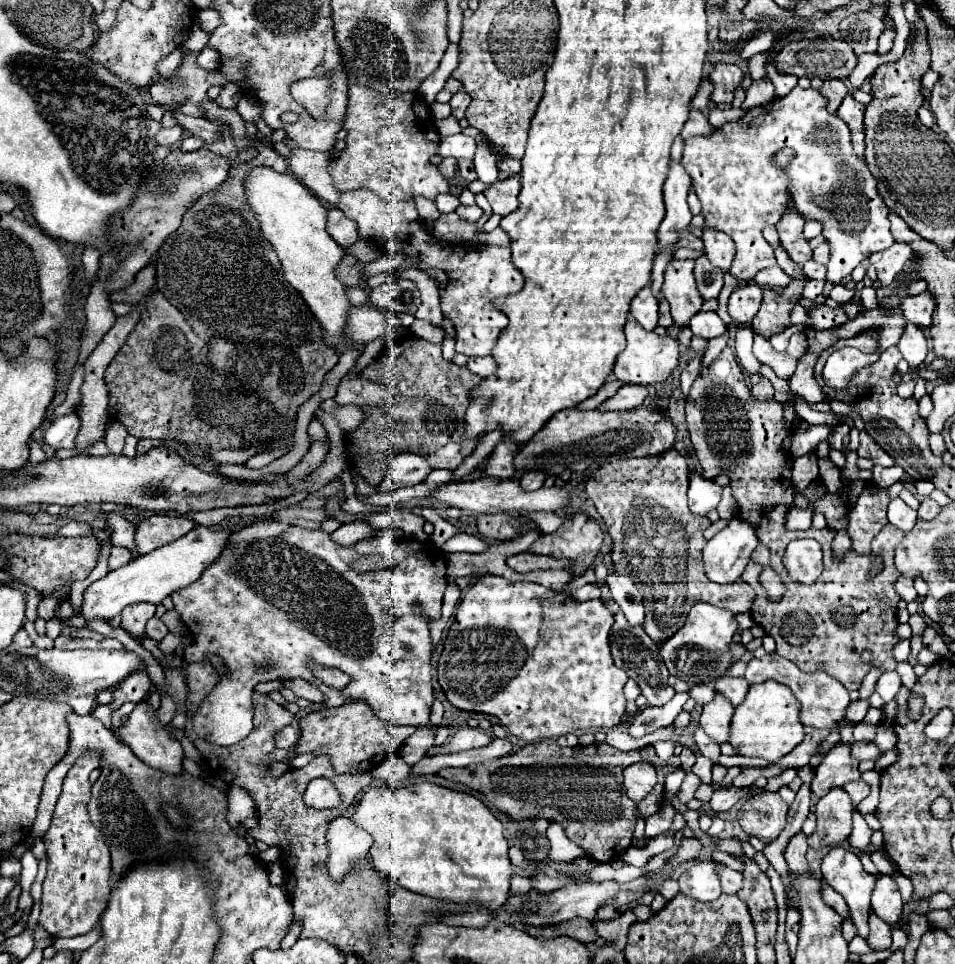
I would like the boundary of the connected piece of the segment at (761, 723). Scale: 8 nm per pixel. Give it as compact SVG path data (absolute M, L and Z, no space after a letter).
M762 682L752 684L746 700L736 708L732 718L730 744L742 756L758 756L768 762L778 762L782 756L792 752L804 740L804 736L806 730L800 722L800 702L796 702L788 686L778 682Z

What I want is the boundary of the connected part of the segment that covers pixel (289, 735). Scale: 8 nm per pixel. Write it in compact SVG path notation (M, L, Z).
M290 724L290 726L282 728L280 734L276 736L276 748L292 748L292 746L296 746L298 738L300 738L300 730Z

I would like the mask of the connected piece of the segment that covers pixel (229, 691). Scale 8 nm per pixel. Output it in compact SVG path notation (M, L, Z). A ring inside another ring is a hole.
M262 520L252 524L252 526L244 526L236 532L232 532L230 540L228 540L228 546L224 548L222 556L210 566L204 570L204 574L198 578L198 582L186 586L186 588L180 588L172 594L172 602L174 602L174 608L178 610L178 614L182 616L184 624L188 626L188 630L192 632L194 636L194 644L188 646L184 650L184 662L186 664L192 664L196 660L202 660L206 654L216 654L220 660L224 660L226 668L230 670L230 674L226 678L222 678L214 690L202 700L202 704L198 706L198 710L194 712L194 732L202 738L202 740L208 740L212 744L218 744L218 746L230 746L230 744L236 744L240 740L244 740L250 730L253 728L253 715L254 705L252 702L252 692L254 692L254 686L258 682L268 682L268 680L292 680L292 678L304 678L308 680L310 684L314 684L316 688L320 688L320 692L324 694L324 708L334 708L334 706L340 706L344 704L348 698L354 698L354 700L364 700L370 704L370 708L374 710L376 716L380 716L382 720L390 722L390 724L412 724L412 726L428 726L428 720L430 720L430 714L432 714L432 702L434 702L434 688L432 688L432 682L430 682L430 656L432 656L432 638L430 638L430 628L428 628L428 622L430 620L440 620L440 608L442 608L442 596L444 596L444 590L446 590L446 556L442 556L438 550L434 550L430 544L428 548L422 546L422 542L412 542L408 538L396 538L392 536L390 532L382 534L382 536L372 536L372 538L366 538L366 540L360 540L358 544L354 546L340 546L336 544L328 532L322 532L322 530L306 530L306 528L300 528L300 526L286 526L284 532L282 532L282 522L276 522L276 520ZM358 554L382 554L386 560L394 560L396 566L392 570L378 570L378 572L368 572L368 574L356 574L350 564L358 558ZM306 660L314 660L318 662L320 666L328 666L328 668L340 668L342 672L346 672L350 676L350 682L346 684L346 688L340 692L340 690L334 690L334 688L328 688L324 686L318 678L312 676L312 672L306 668ZM256 664L272 664L274 668L266 670L266 672L254 672L254 666Z

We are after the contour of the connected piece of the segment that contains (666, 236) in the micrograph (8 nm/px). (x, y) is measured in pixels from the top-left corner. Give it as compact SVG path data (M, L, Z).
M670 160L668 178L664 182L664 204L666 216L658 228L658 244L674 244L682 226L688 226L692 214L688 210L688 192L692 180L680 160Z

